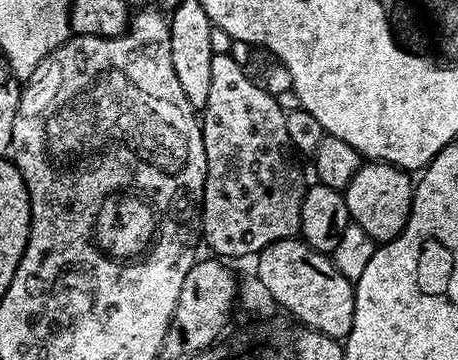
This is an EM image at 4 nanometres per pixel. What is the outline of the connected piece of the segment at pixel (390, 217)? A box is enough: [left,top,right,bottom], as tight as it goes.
[343,162,414,242]

